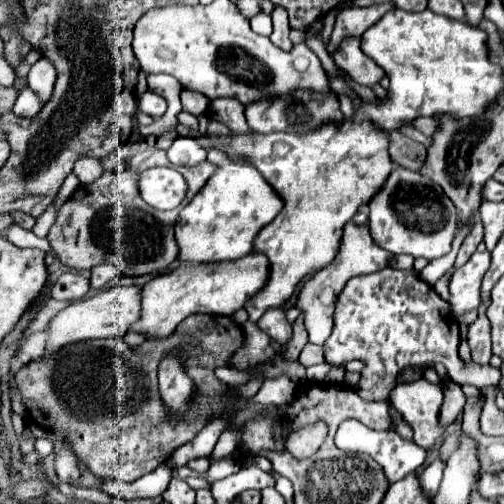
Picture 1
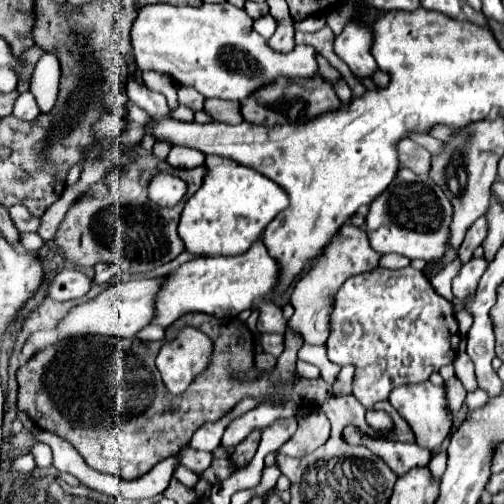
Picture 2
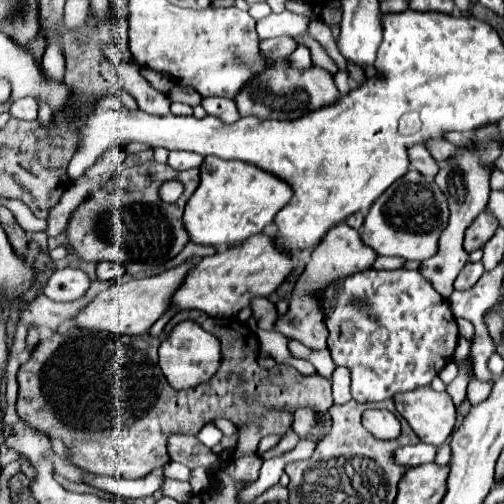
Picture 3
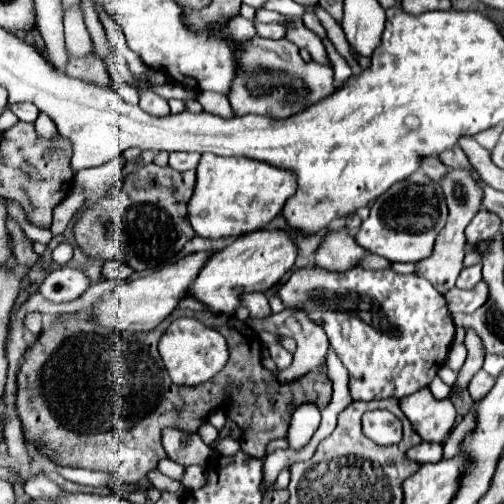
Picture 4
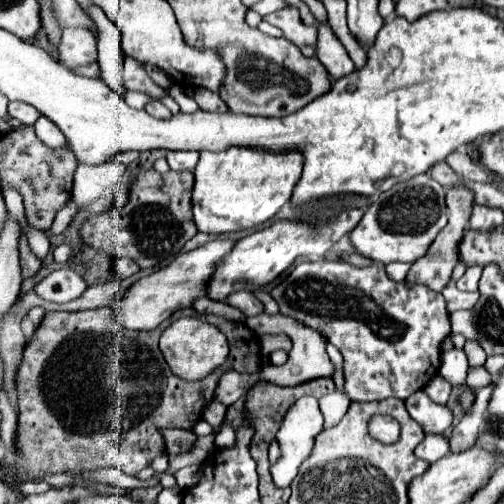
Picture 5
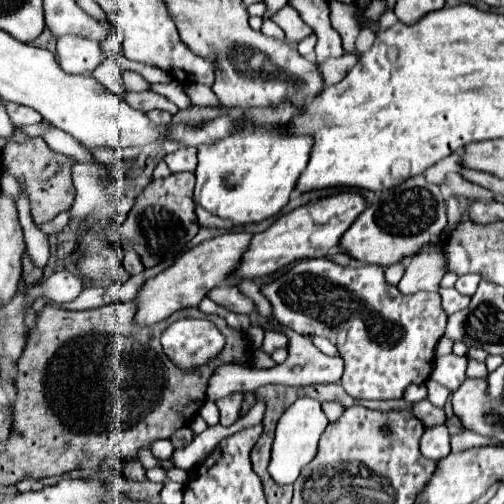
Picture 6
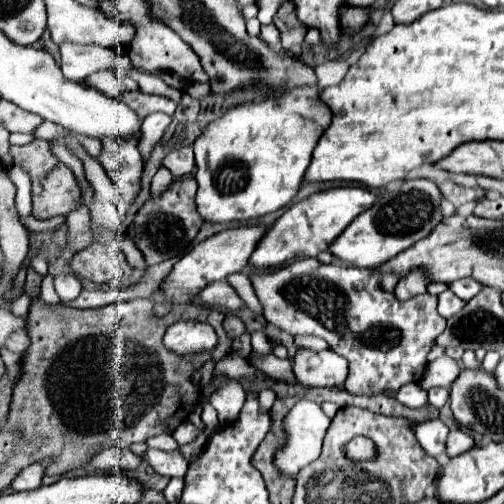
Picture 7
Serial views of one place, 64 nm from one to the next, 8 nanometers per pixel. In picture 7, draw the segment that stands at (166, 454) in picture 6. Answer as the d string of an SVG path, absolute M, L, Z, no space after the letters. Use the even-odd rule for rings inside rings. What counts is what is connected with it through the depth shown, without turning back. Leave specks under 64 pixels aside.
M160 434L156 438L150 438L150 440L146 440L146 446L158 448L158 450L164 450L164 452L172 452L172 450L178 448L178 444L172 438L172 434Z

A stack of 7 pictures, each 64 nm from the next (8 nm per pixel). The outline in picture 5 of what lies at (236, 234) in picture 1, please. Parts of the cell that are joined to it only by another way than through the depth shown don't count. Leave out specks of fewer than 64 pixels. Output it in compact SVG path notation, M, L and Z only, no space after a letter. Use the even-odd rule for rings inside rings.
M232 146L220 152L200 152L194 170L194 222L200 232L226 234L258 226L270 220L292 196L294 184L302 174L300 150L268 152L262 148Z

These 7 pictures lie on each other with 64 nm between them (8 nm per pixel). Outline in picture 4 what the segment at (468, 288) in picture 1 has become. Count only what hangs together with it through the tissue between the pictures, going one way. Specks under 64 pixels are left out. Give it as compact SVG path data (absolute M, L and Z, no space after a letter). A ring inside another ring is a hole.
M474 264L470 268L464 268L456 280L458 288L474 288L476 282L482 278L482 264Z

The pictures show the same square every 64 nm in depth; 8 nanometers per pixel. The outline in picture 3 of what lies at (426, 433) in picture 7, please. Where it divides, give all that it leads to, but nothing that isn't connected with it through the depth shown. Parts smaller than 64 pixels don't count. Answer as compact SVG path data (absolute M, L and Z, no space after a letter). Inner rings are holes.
M422 442L416 446L402 446L396 450L396 462L408 468L434 462L434 458L436 458L436 446L422 444Z

